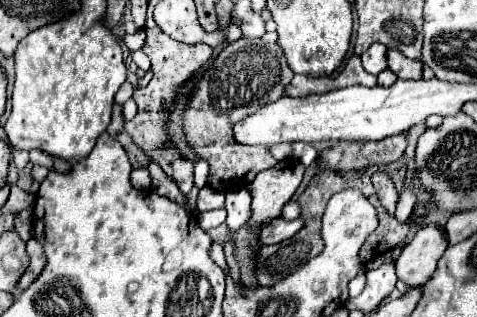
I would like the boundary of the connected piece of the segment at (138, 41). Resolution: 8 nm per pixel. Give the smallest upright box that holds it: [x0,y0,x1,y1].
[123,29,146,51]

